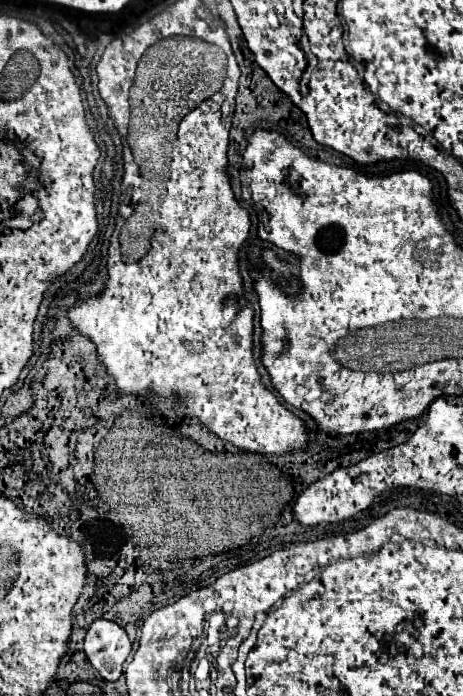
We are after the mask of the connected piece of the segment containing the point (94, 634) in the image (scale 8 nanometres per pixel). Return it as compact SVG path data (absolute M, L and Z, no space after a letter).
M98 618L90 624L84 638L84 652L104 680L118 680L130 650L132 644L126 630L114 620Z

